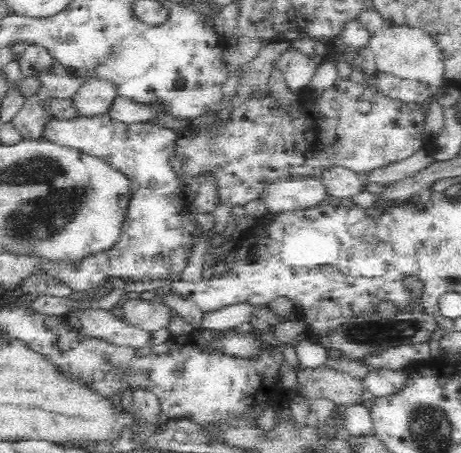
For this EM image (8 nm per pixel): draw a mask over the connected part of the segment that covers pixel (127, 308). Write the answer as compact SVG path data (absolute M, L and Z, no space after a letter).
M126 298L122 306L124 320L131 326L154 332L168 328L168 320L172 318L172 311L158 302L147 302L140 298Z

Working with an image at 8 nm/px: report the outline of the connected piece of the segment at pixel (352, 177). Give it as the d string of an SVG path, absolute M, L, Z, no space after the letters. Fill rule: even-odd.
M328 167L320 173L318 179L325 186L325 193L334 198L351 198L364 192L364 186L366 186L364 175L342 167Z

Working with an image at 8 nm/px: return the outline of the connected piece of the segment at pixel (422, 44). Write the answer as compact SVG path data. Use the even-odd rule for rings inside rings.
M383 25L371 33L369 46L374 53L377 73L400 80L414 80L436 88L444 84L445 66L441 52L427 31L404 25L392 27Z

